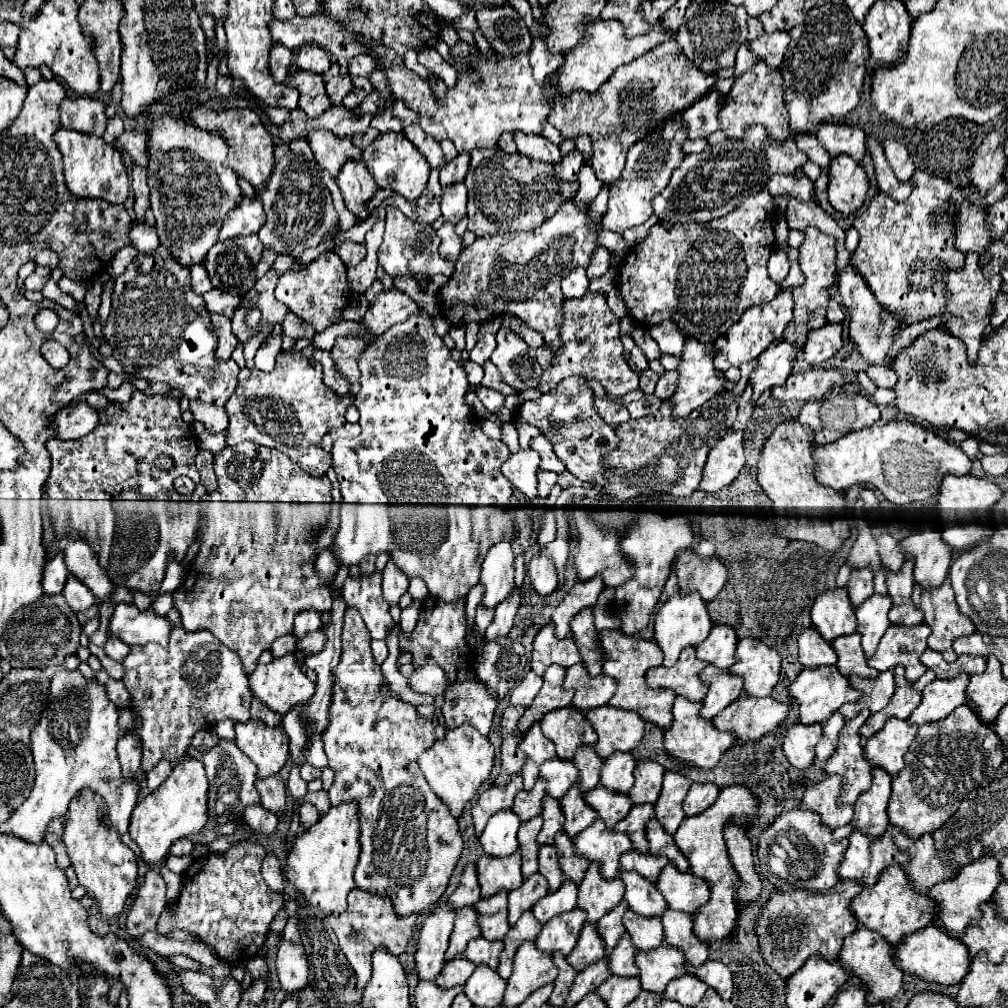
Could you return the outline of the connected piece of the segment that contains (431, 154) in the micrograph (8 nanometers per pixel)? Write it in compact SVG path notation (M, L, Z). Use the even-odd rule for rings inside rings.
M412 123L410 127L404 129L404 135L420 149L420 153L428 159L430 167L438 167L438 165L444 163L444 153L442 153L442 149L440 149L438 141L436 141L432 135L426 135L420 125Z

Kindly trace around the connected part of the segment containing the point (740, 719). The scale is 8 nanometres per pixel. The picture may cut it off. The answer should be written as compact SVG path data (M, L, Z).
M738 697L732 705L720 711L720 715L716 715L712 721L714 727L732 731L738 737L738 741L756 741L764 733L772 731L788 715L788 711L790 711L790 703L780 703L772 697Z

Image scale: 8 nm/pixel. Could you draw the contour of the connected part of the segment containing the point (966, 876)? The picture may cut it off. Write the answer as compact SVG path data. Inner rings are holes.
M982 855L974 863L962 867L960 875L956 875L956 879L950 879L946 883L940 883L938 887L932 887L930 897L936 899L936 903L938 903L938 925L944 927L946 933L960 939L972 923L980 921L980 917L982 917L980 905L992 899L992 893L996 891L996 887L1000 883L1002 883L1002 875L1000 875L998 859L992 855Z

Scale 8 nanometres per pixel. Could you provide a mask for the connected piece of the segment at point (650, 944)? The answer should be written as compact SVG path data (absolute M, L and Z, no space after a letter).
M630 909L624 913L624 927L632 937L634 947L640 951L650 951L664 943L664 931L660 927L660 917L642 917Z

